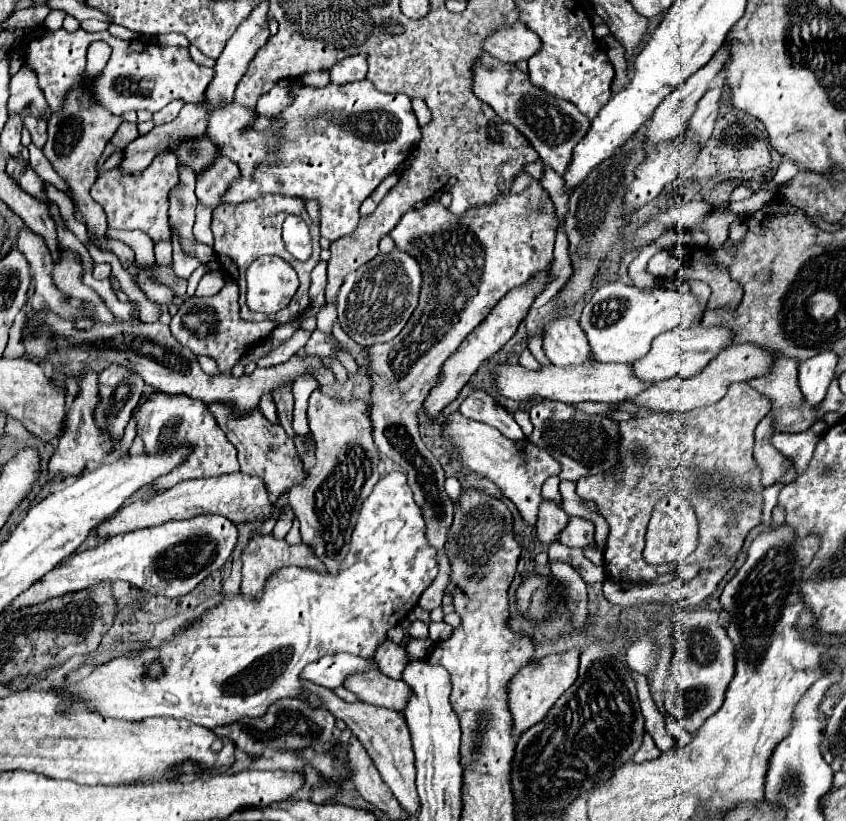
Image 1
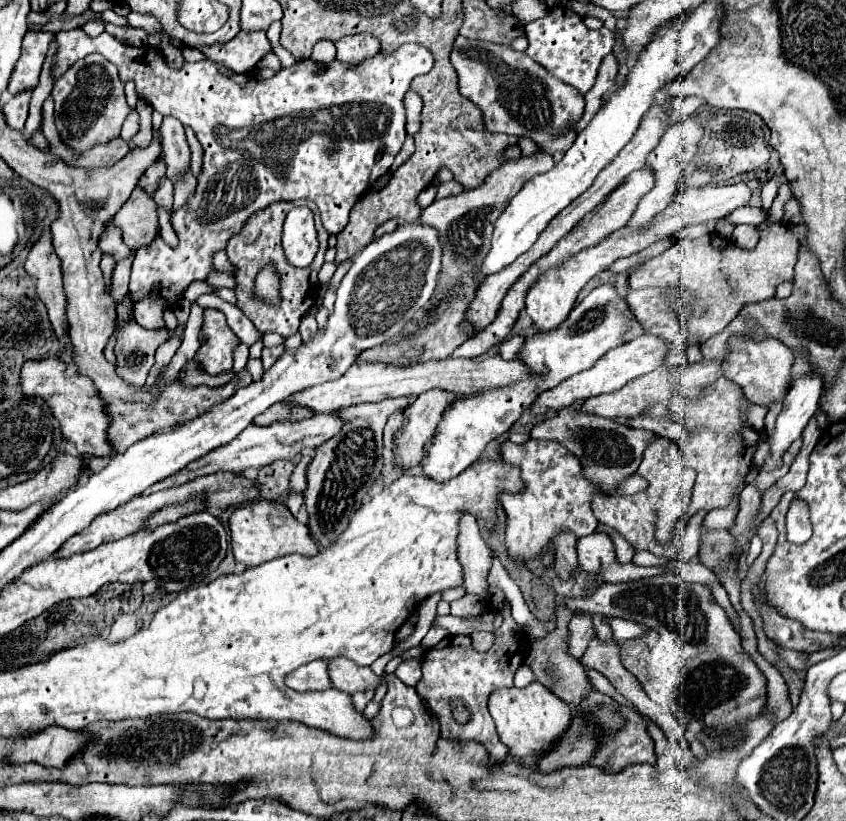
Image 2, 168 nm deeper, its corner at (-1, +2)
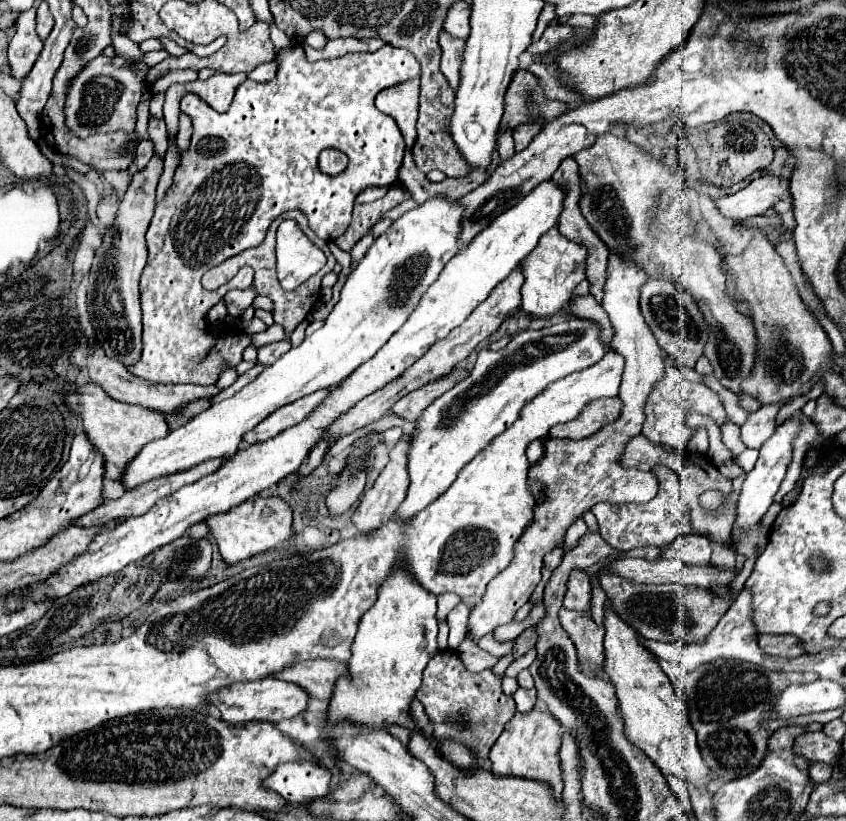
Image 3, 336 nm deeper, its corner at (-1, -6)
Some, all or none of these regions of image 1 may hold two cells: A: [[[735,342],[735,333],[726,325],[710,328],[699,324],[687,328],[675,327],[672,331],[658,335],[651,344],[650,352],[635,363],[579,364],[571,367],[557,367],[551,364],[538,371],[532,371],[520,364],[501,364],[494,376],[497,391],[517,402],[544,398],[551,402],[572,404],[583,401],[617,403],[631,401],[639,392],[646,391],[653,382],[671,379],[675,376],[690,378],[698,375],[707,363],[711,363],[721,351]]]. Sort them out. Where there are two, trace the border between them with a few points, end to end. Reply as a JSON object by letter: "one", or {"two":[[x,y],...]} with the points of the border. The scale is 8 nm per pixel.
{"A":{"two":[[631,364],[631,369],[637,377],[651,383]]}}

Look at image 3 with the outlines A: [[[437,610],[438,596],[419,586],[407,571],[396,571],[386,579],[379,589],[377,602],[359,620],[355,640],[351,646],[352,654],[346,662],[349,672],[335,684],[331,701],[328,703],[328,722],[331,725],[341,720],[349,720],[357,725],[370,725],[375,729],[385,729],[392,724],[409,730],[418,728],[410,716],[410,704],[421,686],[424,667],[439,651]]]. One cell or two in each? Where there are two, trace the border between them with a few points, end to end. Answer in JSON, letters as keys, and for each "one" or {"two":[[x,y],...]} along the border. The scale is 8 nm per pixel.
{"A":"one"}

